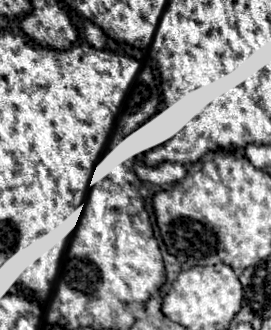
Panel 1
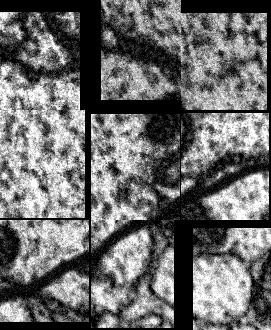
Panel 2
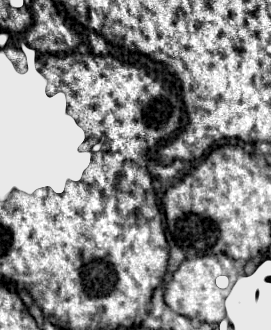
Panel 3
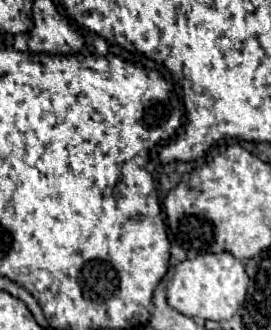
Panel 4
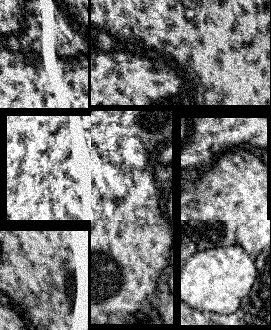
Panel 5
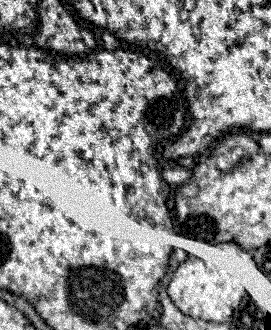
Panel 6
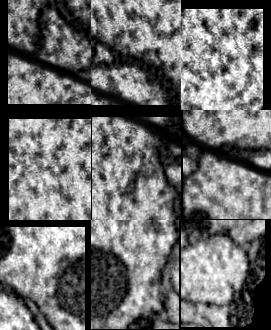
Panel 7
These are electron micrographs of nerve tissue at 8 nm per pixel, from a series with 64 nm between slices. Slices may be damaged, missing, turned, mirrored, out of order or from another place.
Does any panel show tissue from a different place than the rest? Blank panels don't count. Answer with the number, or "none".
none

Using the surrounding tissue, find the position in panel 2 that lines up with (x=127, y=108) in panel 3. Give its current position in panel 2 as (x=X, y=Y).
(x=132, y=122)

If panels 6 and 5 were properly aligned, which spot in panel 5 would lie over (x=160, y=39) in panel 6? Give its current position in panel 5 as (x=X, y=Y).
(x=166, y=38)

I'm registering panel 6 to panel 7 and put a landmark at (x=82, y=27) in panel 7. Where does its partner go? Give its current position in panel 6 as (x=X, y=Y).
(x=82, y=18)

